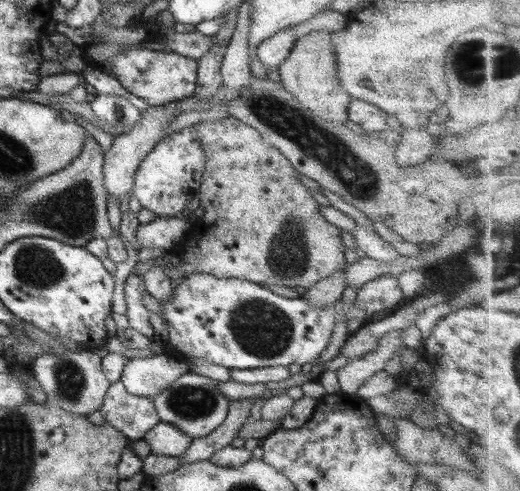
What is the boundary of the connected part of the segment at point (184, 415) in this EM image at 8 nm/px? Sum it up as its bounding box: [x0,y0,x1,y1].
[152,372,230,439]

